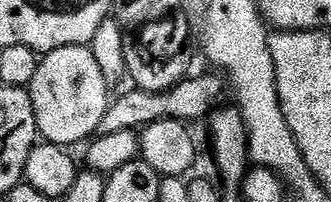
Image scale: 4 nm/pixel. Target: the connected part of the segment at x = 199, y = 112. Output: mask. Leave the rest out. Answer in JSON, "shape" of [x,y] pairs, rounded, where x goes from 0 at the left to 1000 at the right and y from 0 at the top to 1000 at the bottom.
{"shape":[[[586,361],[553,391],[550,406],[535,411],[529,431],[511,431],[505,450],[474,450],[471,460],[390,441],[393,450],[375,455],[360,490],[353,475],[335,505],[329,540],[302,599],[293,663],[323,668],[326,658],[417,649],[486,589],[619,594],[637,545],[656,535],[674,505],[671,465],[689,450],[686,396],[668,366],[659,371],[595,371],[595,361]]]}

